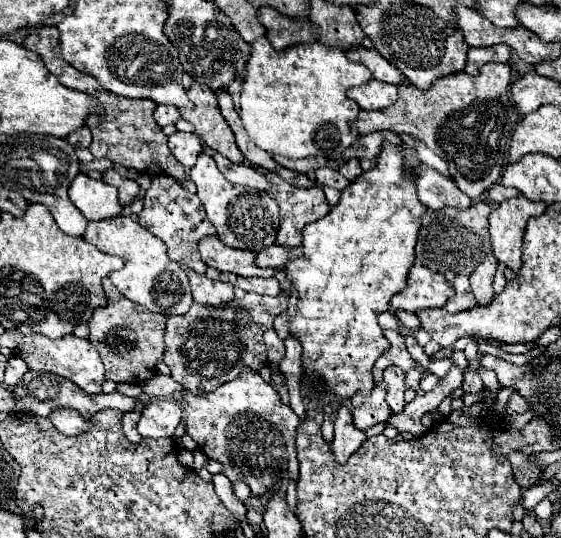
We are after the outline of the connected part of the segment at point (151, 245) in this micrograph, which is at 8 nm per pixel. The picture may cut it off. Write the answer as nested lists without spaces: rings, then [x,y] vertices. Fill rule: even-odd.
[[[120,215],[114,219],[92,221],[86,227],[84,239],[92,243],[98,251],[108,255],[118,255],[124,259],[124,267],[120,271],[114,271],[110,275],[110,281],[130,301],[146,307],[148,311],[162,313],[166,317],[184,315],[190,309],[192,293],[184,269],[168,259],[164,241],[160,241],[156,235],[144,229],[136,219]]]

